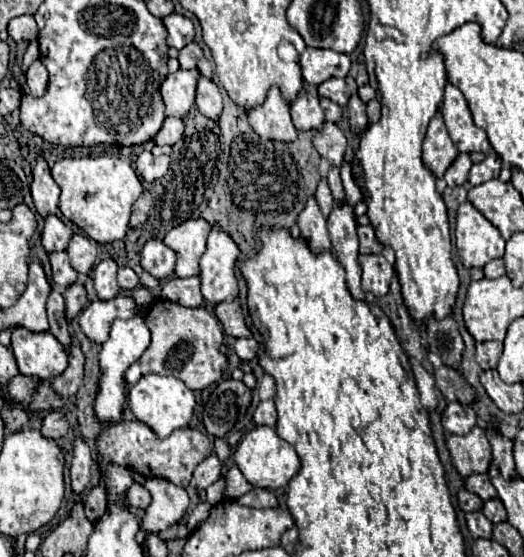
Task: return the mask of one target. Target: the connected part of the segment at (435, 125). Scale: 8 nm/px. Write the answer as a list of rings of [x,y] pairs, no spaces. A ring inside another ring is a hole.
[[[436,111],[436,115],[432,117],[432,121],[428,125],[424,143],[422,143],[424,167],[428,171],[432,171],[432,175],[436,179],[440,179],[456,155],[458,155],[458,149],[454,147],[454,143],[448,137],[446,125],[442,121],[442,113]]]

